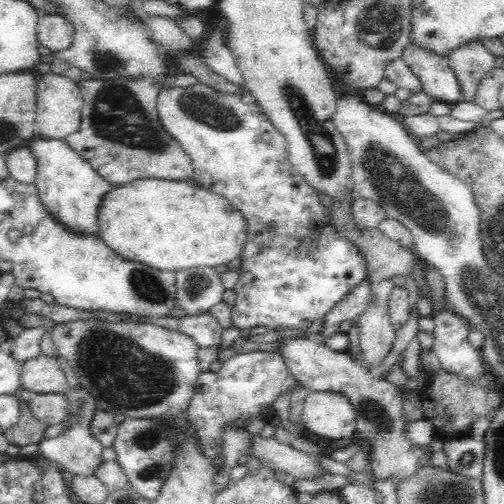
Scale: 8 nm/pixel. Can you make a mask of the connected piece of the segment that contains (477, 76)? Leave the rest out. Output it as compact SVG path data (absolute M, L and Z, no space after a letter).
M470 42L447 57L449 65L456 73L460 85L462 85L462 96L465 101L474 101L480 81L496 67L496 55L480 42Z

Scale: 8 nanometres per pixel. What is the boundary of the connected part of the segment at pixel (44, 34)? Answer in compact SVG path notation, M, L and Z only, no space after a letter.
M40 13L37 22L38 39L45 52L58 54L66 51L75 41L76 28L68 17Z

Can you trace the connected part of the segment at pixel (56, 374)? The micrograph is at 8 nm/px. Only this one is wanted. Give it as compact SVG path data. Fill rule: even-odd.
M45 350L21 364L20 386L35 393L61 392L67 382L54 353Z

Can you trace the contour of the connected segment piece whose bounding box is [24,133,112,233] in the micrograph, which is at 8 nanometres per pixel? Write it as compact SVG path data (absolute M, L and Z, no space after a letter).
M36 133L27 138L24 144L30 149L36 161L33 181L44 205L70 227L97 233L96 209L104 193L112 187L110 181L104 178L104 175L98 174L92 163L84 155L72 149L65 138Z

